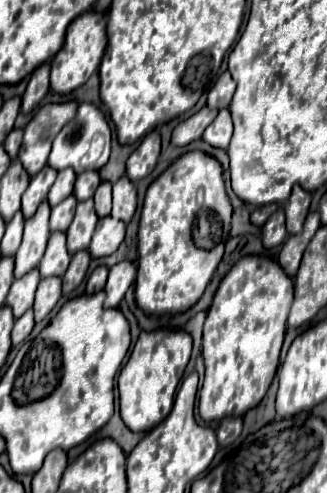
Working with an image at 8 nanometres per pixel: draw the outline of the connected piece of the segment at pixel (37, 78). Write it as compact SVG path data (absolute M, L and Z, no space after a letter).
M41 64L29 78L29 84L27 84L27 90L23 94L23 104L21 104L21 110L23 112L31 112L41 100L43 96L47 94L49 90L49 64Z

